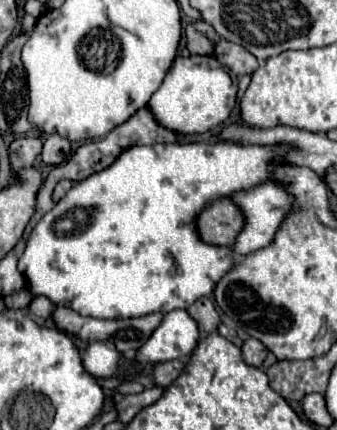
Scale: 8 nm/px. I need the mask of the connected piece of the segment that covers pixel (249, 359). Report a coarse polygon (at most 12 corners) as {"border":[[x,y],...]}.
{"border":[[247,338],[241,346],[245,362],[261,368],[265,346],[255,338]]}

